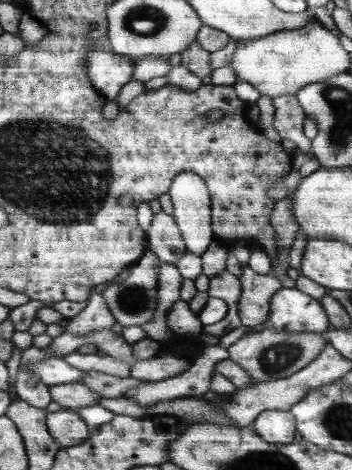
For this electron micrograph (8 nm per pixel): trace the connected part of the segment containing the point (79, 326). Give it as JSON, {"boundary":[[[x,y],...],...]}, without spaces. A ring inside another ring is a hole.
{"boundary":[[[103,293],[93,294],[89,305],[79,315],[63,323],[65,332],[76,333],[83,337],[111,329],[116,324],[118,324],[118,319],[108,306]]]}

